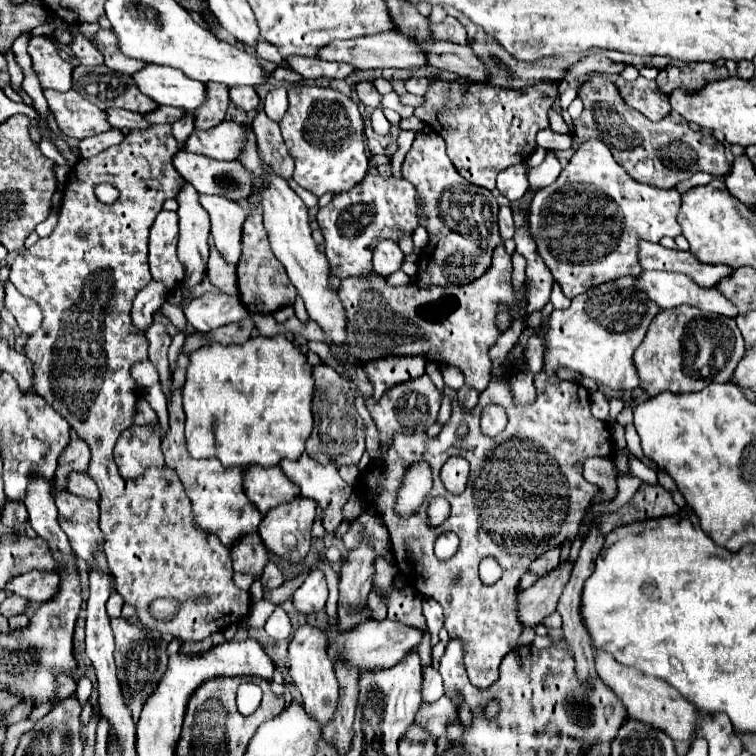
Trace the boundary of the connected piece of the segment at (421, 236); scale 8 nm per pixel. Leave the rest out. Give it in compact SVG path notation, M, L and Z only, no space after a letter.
M418 226L418 228L414 230L412 240L414 240L414 252L416 252L416 254L420 254L420 252L422 252L422 248L428 244L428 234L426 234L426 230L424 230L422 226Z

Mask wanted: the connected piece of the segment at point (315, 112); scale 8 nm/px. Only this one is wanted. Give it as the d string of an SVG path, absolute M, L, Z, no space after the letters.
M294 84L288 90L288 110L284 118L280 120L280 130L288 146L288 152L296 164L294 182L310 190L314 196L320 198L326 192L350 190L364 178L366 168L368 168L368 156L364 152L364 120L356 102L350 100L348 96L330 88Z

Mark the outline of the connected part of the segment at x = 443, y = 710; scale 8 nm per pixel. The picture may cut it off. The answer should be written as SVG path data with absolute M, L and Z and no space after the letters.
M442 696L440 700L432 704L422 704L418 708L418 716L414 716L414 724L426 728L434 738L440 738L446 734L448 726L458 718L458 712L452 706L452 700Z

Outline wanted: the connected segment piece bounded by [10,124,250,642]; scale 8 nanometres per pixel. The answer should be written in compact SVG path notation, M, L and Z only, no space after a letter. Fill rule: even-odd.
M154 124L150 126L148 130L132 130L120 144L100 152L98 156L94 158L88 158L88 160L78 160L72 170L70 170L70 176L68 176L68 182L64 186L64 196L62 196L62 206L60 206L60 212L58 212L58 224L56 228L52 230L50 236L46 238L40 238L32 248L26 248L26 250L20 250L20 254L16 256L14 264L10 266L10 282L18 288L18 292L22 292L24 296L30 296L32 300L36 300L44 312L44 320L42 320L42 326L28 338L24 350L26 350L26 356L32 360L34 364L34 380L32 380L32 390L34 394L42 396L46 402L50 402L50 406L62 416L68 420L68 424L72 426L72 430L78 434L80 440L84 440L92 452L92 458L90 458L90 468L86 470L86 474L90 478L94 478L94 482L98 484L100 488L100 528L106 536L106 544L104 544L104 552L106 552L106 558L108 558L108 568L110 572L114 574L116 578L116 588L118 588L118 594L124 598L126 604L132 604L136 606L138 610L138 616L140 616L140 622L150 628L150 630L158 630L162 634L172 634L174 638L180 638L184 642L190 642L190 640L202 640L218 630L224 630L228 628L228 624L236 624L238 620L244 620L248 616L248 610L250 610L250 594L248 590L240 590L234 586L232 582L232 564L230 564L230 554L228 554L228 548L218 540L218 536L210 534L210 532L202 532L196 524L194 524L194 514L192 514L192 508L190 508L190 500L182 488L182 482L178 480L176 472L172 468L166 468L166 466L150 466L142 476L134 478L134 480L124 480L120 478L118 474L118 468L112 460L112 450L114 450L114 444L118 440L118 436L124 432L124 428L130 428L134 424L134 414L136 414L136 404L140 400L140 396L144 396L144 390L138 388L138 384L134 382L134 378L130 376L130 368L136 364L136 362L142 362L142 360L148 360L148 352L146 352L146 336L142 332L138 332L138 328L134 328L132 320L130 320L130 308L132 308L132 302L134 302L134 296L152 280L150 276L150 268L148 268L148 232L158 216L158 212L162 210L164 202L168 198L176 198L182 184L186 184L186 180L182 180L182 176L178 176L178 170L174 168L172 164L172 156L178 152L178 146L176 146L176 140L174 136L170 134L170 126L166 124ZM100 182L108 182L112 186L118 188L120 196L114 204L102 204L96 196L94 196L94 186L100 184ZM156 598L172 598L172 600L178 600L178 612L172 620L168 622L160 622L156 618L150 616L150 604L156 600Z

